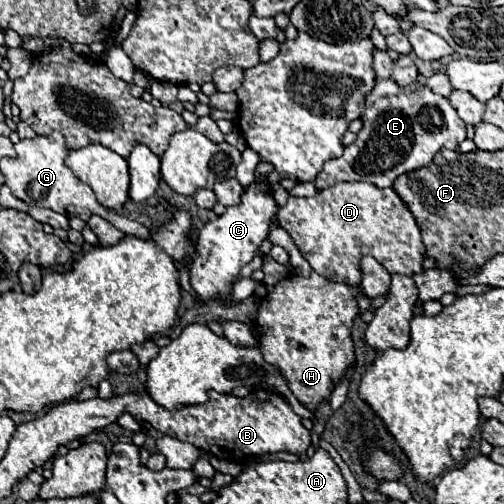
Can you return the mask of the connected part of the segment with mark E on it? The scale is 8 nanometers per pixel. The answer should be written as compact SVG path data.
M378 79L372 93L366 99L362 129L356 135L356 141L344 149L342 157L324 163L324 169L316 177L316 187L326 189L336 181L370 181L376 187L392 187L396 177L410 173L412 169L428 167L440 149L456 149L458 143L462 143L464 139L466 139L466 125L464 121L460 121L456 109L452 109L446 97L432 93L428 85L422 85L418 81L414 81L408 87L400 87L392 79Z

